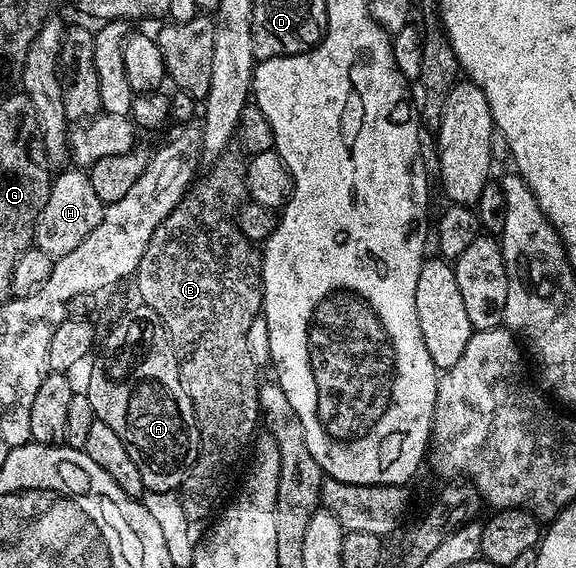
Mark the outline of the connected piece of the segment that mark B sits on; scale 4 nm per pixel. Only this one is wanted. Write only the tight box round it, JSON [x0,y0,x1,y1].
[136,149,262,521]

